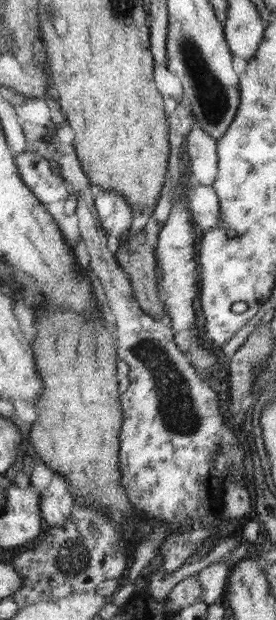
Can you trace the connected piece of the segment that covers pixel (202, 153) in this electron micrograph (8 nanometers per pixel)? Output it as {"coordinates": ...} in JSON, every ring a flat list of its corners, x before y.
{"coordinates":[[192,128,185,143,191,159,191,178,197,184,211,187,218,174,217,140,205,130]]}

